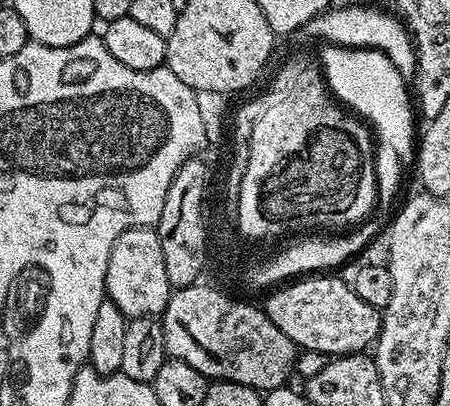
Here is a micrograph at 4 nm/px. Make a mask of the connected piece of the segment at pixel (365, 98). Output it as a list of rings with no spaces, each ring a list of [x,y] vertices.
[[[330,44],[324,48],[319,64],[327,87],[341,104],[367,121],[374,132],[376,201],[380,209],[387,208],[394,202],[407,168],[415,162],[415,112],[406,79],[381,51]]]

